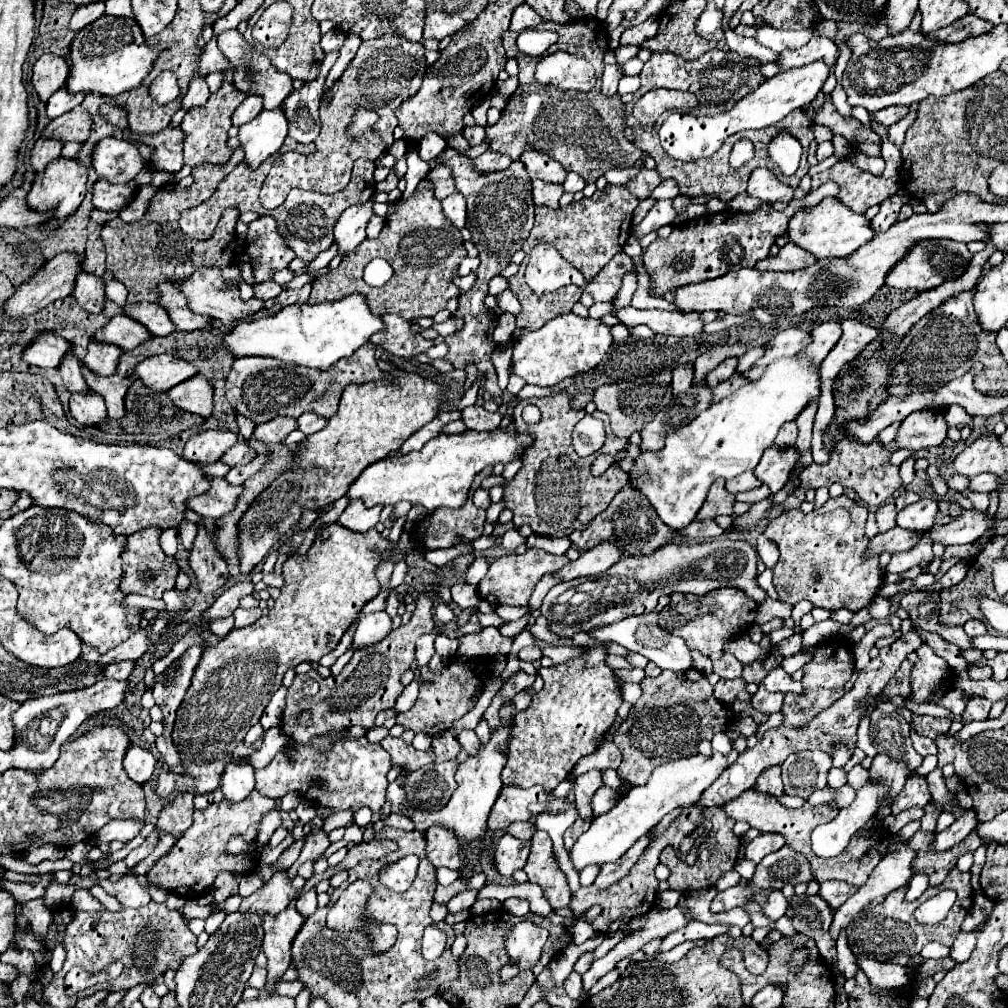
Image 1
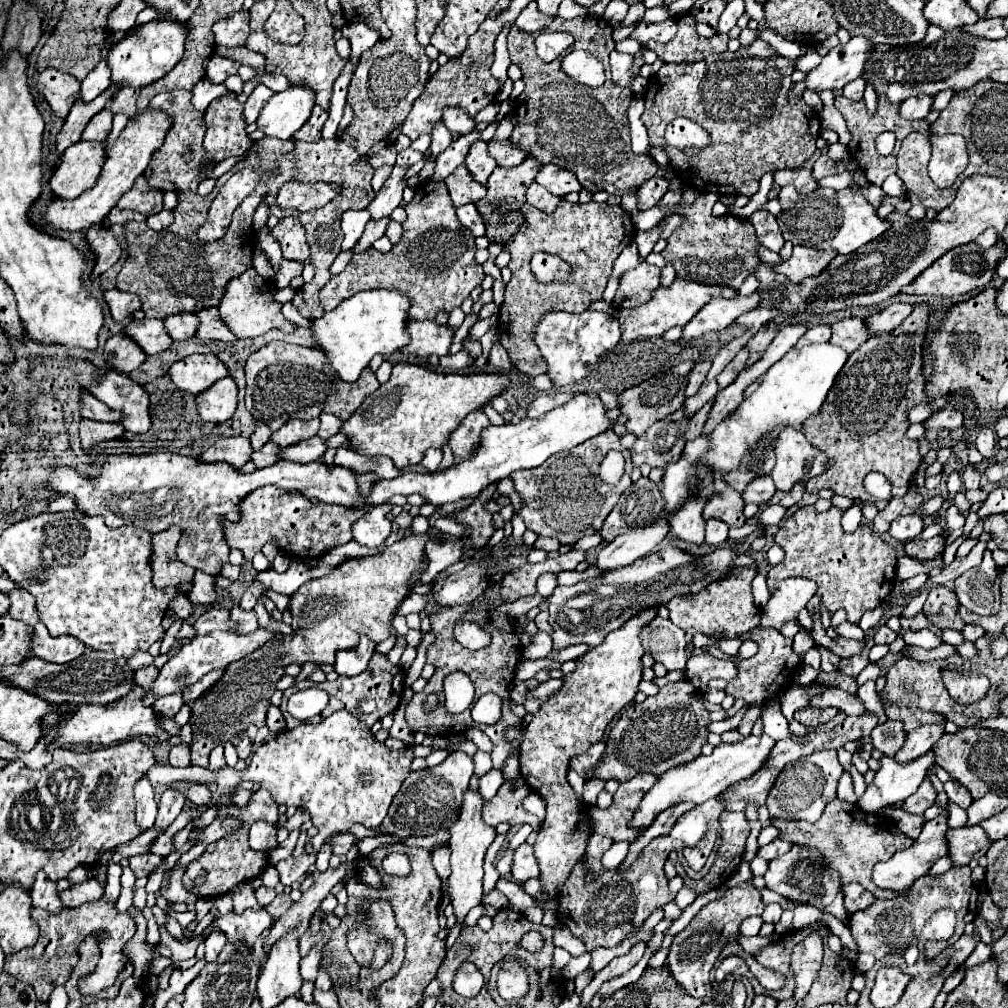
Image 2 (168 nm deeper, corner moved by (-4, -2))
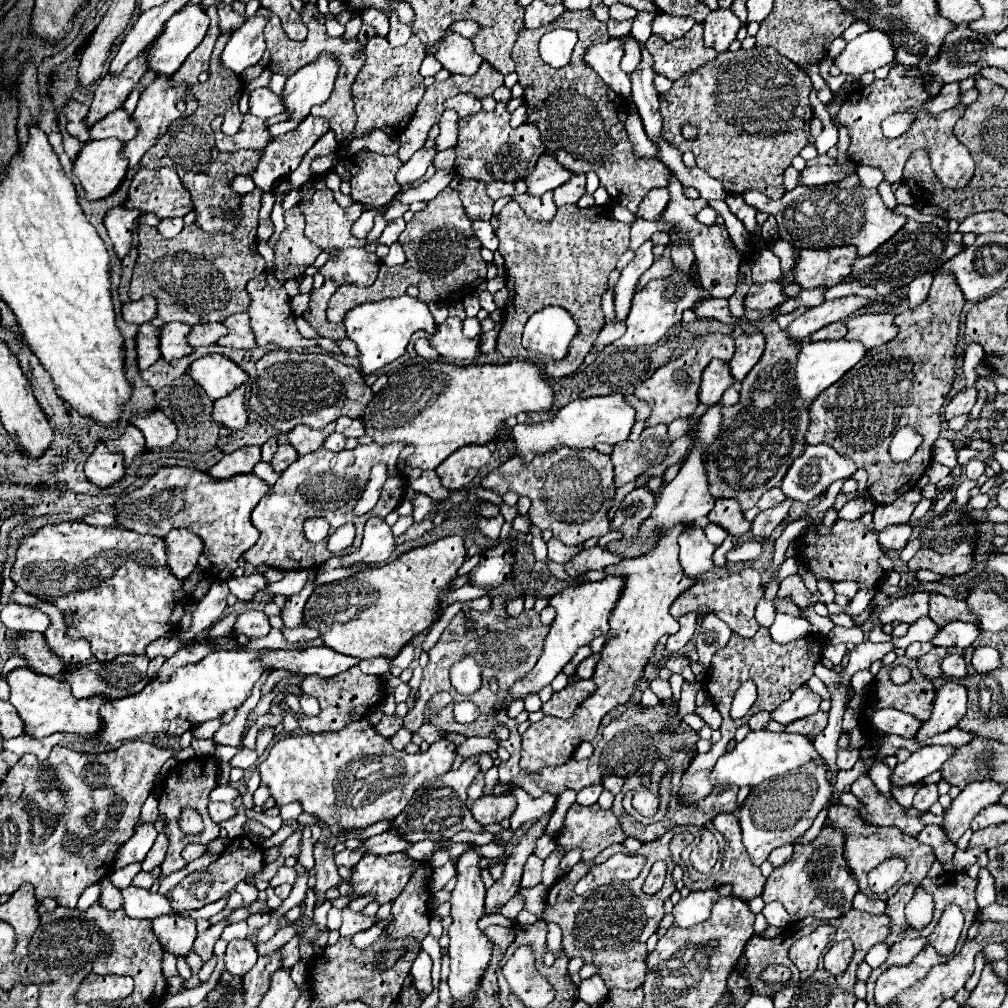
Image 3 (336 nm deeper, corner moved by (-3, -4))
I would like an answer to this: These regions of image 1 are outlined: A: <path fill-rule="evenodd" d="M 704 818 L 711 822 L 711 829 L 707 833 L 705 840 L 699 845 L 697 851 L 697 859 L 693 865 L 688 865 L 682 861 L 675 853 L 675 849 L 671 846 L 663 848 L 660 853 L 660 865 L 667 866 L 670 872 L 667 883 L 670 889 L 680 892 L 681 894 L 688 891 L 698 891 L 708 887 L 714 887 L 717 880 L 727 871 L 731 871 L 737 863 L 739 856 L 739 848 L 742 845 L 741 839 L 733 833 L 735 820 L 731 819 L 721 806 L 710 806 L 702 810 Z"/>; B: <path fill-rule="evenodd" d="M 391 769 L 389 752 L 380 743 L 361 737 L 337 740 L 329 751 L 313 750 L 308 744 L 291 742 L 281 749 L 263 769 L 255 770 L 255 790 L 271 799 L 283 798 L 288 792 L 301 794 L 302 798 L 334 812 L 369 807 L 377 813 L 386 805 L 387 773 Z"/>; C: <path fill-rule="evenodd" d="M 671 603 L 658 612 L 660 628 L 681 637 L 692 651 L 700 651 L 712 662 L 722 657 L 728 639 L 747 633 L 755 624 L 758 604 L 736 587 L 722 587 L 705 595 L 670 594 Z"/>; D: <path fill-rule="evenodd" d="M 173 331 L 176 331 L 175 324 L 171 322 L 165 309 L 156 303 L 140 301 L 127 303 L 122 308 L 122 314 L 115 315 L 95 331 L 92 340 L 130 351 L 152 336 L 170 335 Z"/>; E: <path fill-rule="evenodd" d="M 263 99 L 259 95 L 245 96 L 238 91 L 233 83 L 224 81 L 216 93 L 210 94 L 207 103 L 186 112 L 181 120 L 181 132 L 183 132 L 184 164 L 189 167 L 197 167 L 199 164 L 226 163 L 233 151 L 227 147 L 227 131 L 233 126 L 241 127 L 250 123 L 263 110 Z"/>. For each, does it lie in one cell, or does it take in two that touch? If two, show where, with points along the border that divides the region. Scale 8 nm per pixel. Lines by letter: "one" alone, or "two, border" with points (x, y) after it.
A: one
B: one
C: one
D: two, border (122, 314), (127, 314), (136, 319), (151, 336)
E: two, border (246, 96), (234, 109), (231, 115), (232, 124)

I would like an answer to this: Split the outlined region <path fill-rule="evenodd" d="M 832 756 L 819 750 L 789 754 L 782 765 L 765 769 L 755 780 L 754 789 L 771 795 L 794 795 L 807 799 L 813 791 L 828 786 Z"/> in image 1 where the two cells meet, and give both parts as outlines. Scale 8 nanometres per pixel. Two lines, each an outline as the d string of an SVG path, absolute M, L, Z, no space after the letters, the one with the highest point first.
M819 750L789 754L782 763L782 782L785 794L807 799L813 791L828 786L832 756Z
M775 765L765 769L755 780L754 789L769 793L771 795L785 795L782 782L782 765Z

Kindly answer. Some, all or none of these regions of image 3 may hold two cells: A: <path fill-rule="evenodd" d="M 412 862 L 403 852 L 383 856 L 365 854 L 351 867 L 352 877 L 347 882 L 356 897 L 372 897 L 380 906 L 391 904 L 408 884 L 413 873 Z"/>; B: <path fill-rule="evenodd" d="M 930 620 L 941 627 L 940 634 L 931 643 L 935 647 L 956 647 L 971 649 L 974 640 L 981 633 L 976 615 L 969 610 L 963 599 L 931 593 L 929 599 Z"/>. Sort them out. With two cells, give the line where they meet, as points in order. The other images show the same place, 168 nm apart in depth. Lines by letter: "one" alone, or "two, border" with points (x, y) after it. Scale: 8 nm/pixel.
A: one
B: two, border (977, 624), (952, 620), (941, 628)

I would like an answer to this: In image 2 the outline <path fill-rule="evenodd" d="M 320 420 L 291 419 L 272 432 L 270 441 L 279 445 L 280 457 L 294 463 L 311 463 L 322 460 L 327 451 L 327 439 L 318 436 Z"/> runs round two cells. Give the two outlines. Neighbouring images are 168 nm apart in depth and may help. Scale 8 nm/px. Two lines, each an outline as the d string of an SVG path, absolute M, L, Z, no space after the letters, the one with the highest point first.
M318 418L309 421L291 419L277 431L272 432L270 441L279 445L282 450L285 447L296 445L296 443L301 443L301 441L306 441L318 435L318 429L320 429L320 420Z
M315 435L311 439L285 447L281 450L280 457L294 463L305 464L322 460L325 451L327 451L327 439Z

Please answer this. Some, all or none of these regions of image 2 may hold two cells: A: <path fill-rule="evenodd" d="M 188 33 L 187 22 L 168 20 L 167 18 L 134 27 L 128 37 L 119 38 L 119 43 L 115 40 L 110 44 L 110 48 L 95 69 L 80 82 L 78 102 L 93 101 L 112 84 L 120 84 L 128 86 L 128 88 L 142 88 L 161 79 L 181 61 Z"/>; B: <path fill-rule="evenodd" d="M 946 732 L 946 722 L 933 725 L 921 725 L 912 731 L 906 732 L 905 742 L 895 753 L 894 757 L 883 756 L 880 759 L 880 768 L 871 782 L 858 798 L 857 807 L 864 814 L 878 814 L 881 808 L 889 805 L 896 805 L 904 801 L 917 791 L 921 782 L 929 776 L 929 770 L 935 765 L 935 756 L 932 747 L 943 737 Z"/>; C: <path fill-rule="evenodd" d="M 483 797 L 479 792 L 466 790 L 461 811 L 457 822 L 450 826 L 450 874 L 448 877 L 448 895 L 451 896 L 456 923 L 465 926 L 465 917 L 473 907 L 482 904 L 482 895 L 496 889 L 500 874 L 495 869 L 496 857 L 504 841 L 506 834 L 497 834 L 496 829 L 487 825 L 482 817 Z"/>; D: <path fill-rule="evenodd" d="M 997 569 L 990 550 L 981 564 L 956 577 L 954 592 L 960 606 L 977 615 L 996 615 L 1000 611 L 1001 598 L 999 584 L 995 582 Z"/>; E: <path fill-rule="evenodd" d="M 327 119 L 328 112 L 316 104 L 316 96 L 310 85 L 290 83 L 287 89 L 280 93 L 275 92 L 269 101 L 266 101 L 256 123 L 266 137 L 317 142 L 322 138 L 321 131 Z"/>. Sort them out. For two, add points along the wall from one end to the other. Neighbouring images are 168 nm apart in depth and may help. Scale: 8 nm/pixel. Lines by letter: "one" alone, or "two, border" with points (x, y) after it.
A: two, border (106, 53), (109, 68), (112, 83)
B: two, border (931, 750), (906, 762), (898, 762), (895, 757)
C: two, border (498, 834), (487, 847), (483, 858), (482, 889), (484, 891)
D: one
E: two, border (316, 104), (308, 118), (291, 136), (292, 139)

